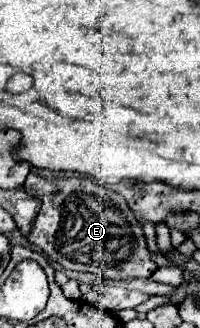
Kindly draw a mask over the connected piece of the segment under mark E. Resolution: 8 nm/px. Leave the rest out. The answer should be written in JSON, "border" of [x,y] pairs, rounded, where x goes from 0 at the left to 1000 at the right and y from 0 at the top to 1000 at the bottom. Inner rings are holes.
{"border":[[[140,530],[120,555],[120,579],[210,616],[210,634],[170,671],[170,701],[140,720],[140,732],[180,744],[250,793],[290,799],[320,823],[450,829],[450,835],[480,835],[510,848],[570,848],[570,854],[630,854],[650,841],[740,848],[780,829],[790,811],[750,787],[710,689],[600,591],[490,567],[430,537],[360,537],[360,543],[290,549],[290,543],[210,543],[180,530]]]}

